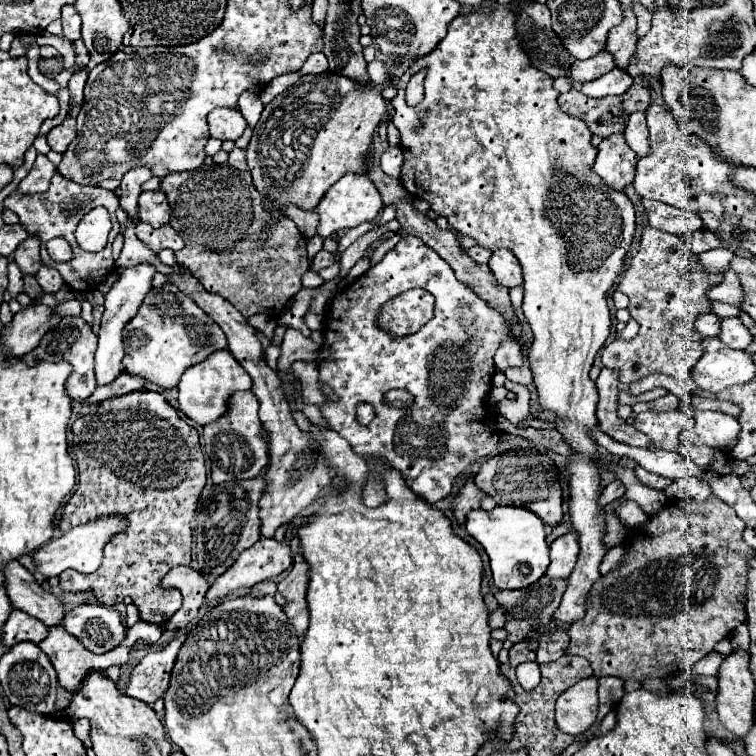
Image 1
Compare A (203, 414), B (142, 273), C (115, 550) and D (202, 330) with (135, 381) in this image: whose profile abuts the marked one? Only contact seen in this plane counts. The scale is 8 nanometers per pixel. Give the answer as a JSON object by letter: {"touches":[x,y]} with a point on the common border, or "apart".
{"A":"apart","B":{"touches":[112,380]},"C":{"touches":[108,398]},"D":{"touches":[136,374]}}

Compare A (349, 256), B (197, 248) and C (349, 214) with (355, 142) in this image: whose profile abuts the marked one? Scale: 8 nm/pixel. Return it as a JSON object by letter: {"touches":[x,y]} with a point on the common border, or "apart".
{"A":"apart","B":{"touches":[261,191]},"C":{"touches":[327,190]}}

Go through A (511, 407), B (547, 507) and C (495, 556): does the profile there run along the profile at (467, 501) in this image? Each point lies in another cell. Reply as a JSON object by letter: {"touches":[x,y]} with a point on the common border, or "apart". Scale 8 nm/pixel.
{"A":"apart","B":{"touches":[478,486]},"C":{"touches":[469,512]}}

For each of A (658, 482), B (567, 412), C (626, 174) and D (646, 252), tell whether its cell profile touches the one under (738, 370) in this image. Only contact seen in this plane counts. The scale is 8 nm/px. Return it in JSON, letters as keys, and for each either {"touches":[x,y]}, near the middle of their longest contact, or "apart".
{"A":"apart","B":"apart","C":"apart","D":{"touches":[697,384]}}

